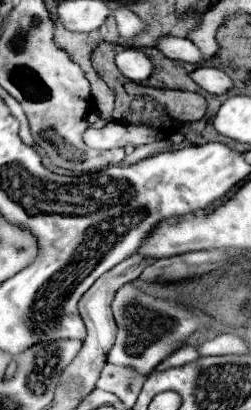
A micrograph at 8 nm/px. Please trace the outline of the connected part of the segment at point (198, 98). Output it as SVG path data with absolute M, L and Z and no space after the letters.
M127 80L123 84L125 92L131 96L151 96L159 104L163 104L173 120L179 122L193 122L201 120L207 108L207 102L201 94L195 92L183 92L183 90L161 90L161 88L149 88L137 82Z

